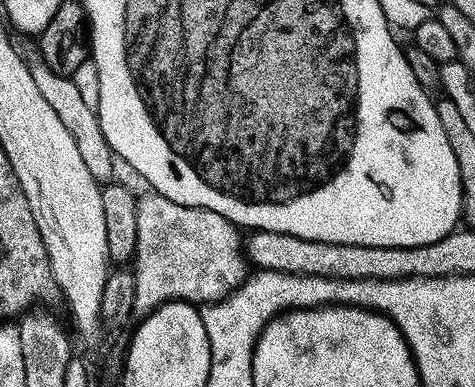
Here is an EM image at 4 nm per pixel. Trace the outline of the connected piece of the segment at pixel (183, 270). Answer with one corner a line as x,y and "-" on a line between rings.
206,211
205,223
201,220
181,220
175,214
167,220
138,219
136,224
137,238
133,255
133,273
135,275
135,308
145,314
167,302
181,301
190,305
206,306
220,302
229,297
243,281
239,272
239,234
240,231
232,222
219,218

